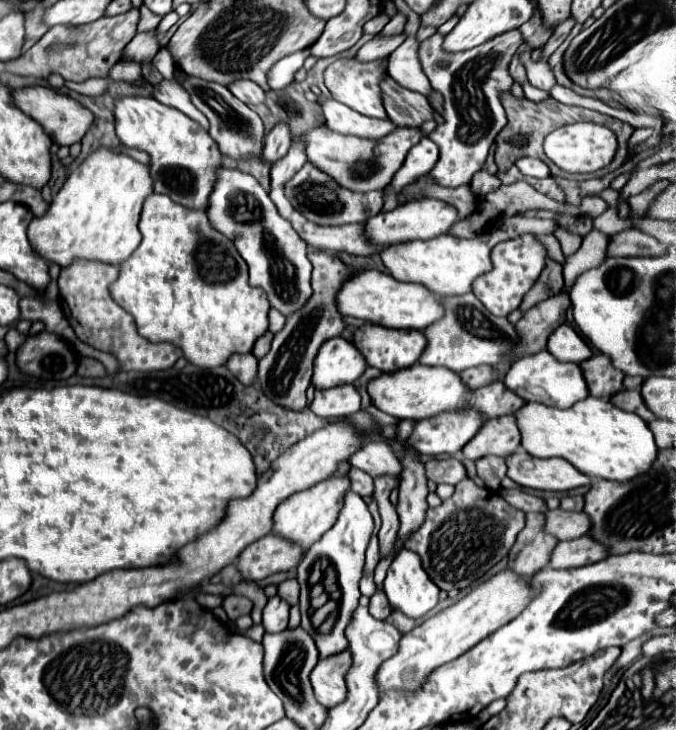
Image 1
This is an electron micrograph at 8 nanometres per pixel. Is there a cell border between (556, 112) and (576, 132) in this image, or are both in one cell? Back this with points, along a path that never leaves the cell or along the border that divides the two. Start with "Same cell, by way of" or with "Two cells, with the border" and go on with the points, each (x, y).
Two cells, with the border (545, 153), (544, 142), (547, 135), (550, 135), (559, 127), (578, 122), (593, 122), (609, 126), (609, 129), (614, 131), (617, 136), (617, 151)

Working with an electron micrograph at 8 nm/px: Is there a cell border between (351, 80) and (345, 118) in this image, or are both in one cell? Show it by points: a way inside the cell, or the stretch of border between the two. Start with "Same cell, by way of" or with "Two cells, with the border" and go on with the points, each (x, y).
Two cells, with the border (330, 98), (339, 101), (339, 103), (344, 103), (348, 108), (354, 109), (361, 115), (382, 120), (388, 118)

